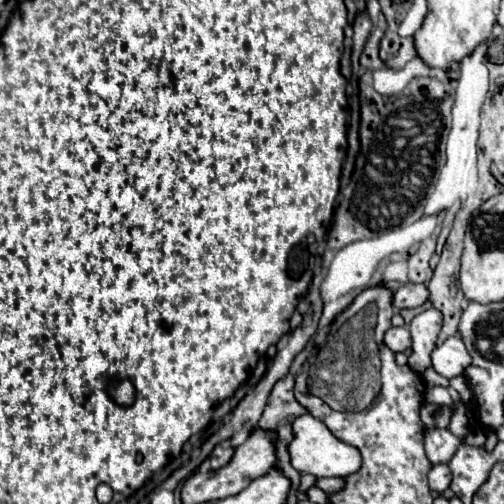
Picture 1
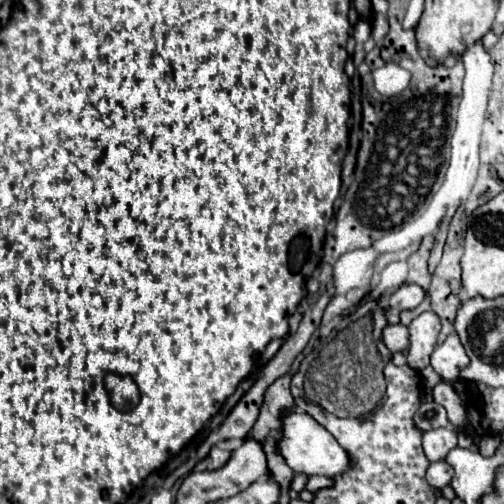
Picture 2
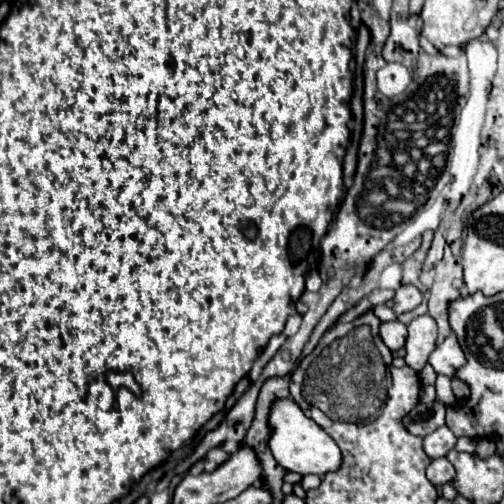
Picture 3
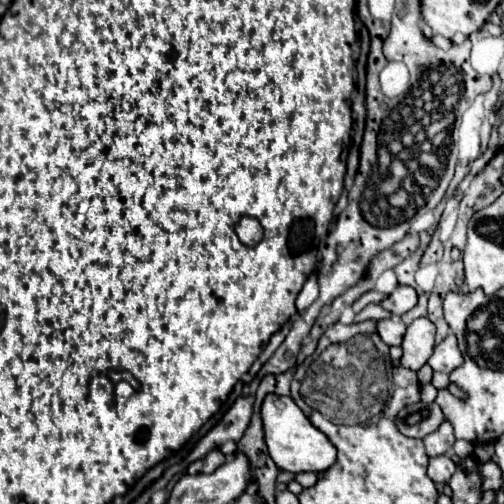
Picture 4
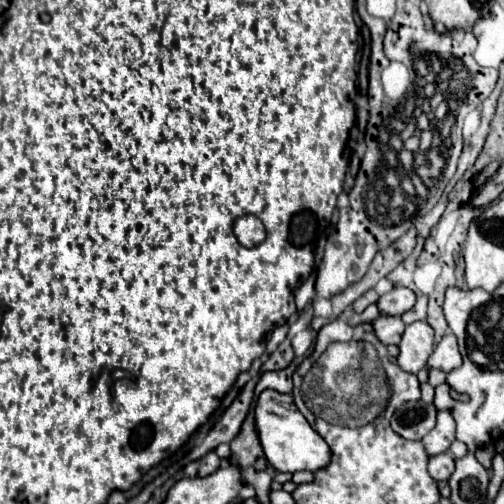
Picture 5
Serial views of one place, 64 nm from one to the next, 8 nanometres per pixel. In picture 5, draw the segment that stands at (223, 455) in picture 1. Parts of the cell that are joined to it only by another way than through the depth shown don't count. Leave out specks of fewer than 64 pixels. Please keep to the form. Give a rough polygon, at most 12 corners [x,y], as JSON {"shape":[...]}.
{"shape":[[216,452],[200,458],[198,476],[208,476],[220,468]]}

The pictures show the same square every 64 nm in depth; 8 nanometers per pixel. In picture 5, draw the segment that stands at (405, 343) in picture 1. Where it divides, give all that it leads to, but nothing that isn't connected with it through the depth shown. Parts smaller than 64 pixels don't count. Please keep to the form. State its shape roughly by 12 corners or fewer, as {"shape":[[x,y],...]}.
{"shape":[[382,314],[372,320],[382,344],[398,344],[404,322],[398,316]]}

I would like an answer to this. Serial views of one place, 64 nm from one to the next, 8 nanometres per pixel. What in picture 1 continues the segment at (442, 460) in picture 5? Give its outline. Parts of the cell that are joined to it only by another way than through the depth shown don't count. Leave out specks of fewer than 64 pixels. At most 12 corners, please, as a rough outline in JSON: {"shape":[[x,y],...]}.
{"shape":[[446,464],[428,472],[430,490],[442,494],[450,486],[452,474]]}

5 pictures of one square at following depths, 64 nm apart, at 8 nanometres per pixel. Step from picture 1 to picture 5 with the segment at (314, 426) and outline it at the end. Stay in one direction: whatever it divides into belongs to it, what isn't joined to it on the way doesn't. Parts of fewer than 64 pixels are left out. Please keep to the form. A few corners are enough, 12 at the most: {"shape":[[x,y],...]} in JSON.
{"shape":[[264,390],[254,420],[278,472],[316,472],[330,462],[292,396]]}

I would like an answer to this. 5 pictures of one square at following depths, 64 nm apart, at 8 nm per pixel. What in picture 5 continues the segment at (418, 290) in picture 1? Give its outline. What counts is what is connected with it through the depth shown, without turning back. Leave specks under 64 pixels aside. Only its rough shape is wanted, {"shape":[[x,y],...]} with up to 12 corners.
{"shape":[[394,286],[380,296],[382,314],[402,316],[416,302],[410,288]]}

